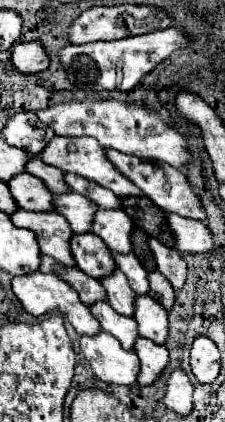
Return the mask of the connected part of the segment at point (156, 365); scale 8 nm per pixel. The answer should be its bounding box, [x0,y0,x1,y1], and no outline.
[135,337,169,385]

